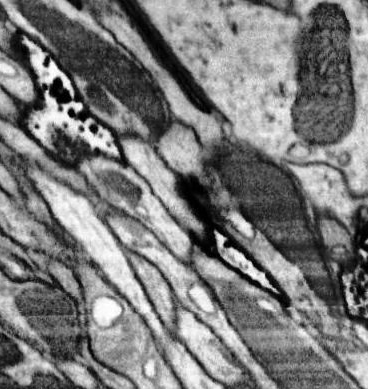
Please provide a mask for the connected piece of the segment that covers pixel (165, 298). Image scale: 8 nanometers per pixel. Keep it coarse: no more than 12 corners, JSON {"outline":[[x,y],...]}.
{"outline":[[127,252],[163,326],[175,336],[175,296],[163,274]]}

